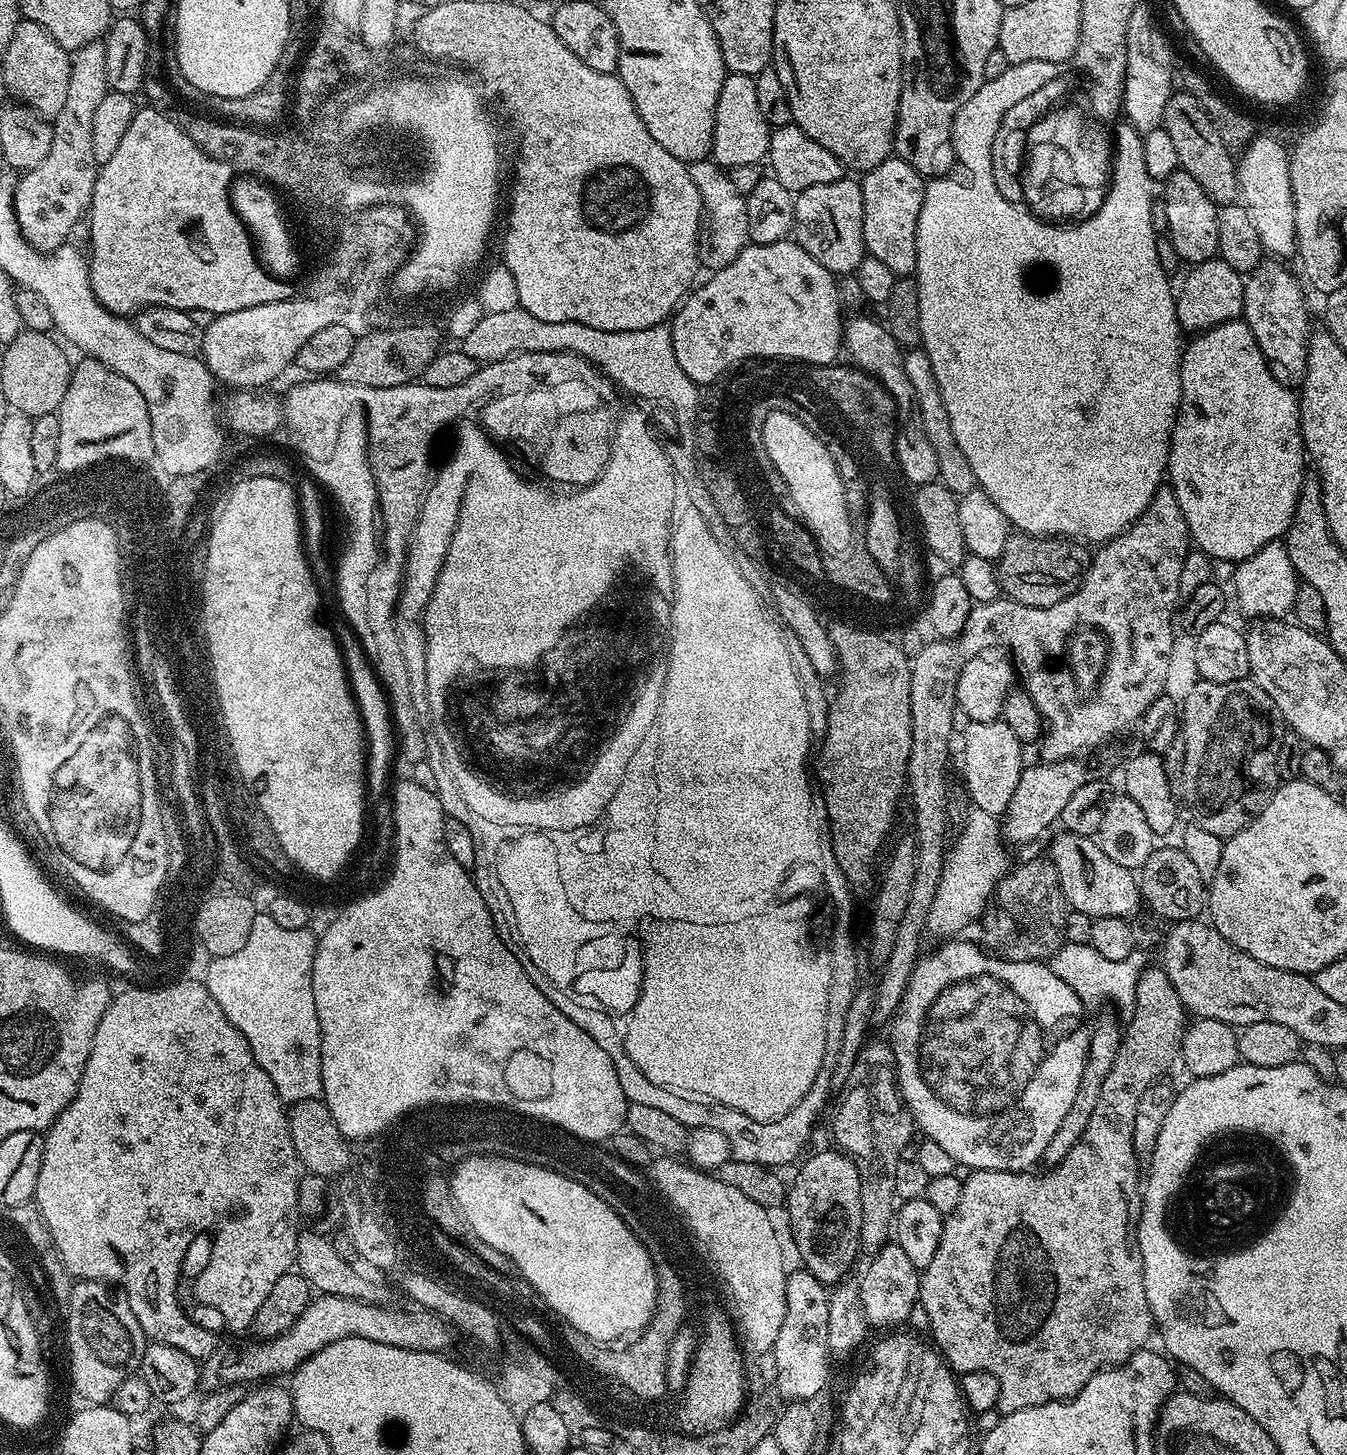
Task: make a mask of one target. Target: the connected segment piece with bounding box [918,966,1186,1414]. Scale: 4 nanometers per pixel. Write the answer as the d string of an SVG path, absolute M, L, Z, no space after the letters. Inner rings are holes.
M1156 966L1156 968L1145 967L1143 971L1141 971L1138 982L1136 983L1134 1002L1136 1004L1127 1017L1127 1020L1129 1019L1128 1024L1126 1020L1126 1027L1123 1029L1120 1038L1118 1058L1114 1058L1114 1066L1110 1066L1110 1074L1106 1074L1106 1082L1102 1085L1102 1095L1098 1097L1098 1103L1094 1106L1094 1114L1090 1114L1090 1123L1086 1125L1086 1134L1082 1134L1082 1138L1070 1150L1070 1154L1066 1154L1066 1158L1062 1158L1062 1162L1055 1165L1051 1170L1048 1170L1048 1173L1046 1173L1045 1176L1035 1176L1037 1173L1032 1170L1027 1172L1007 1172L1006 1170L982 1170L981 1168L978 1168L969 1171L967 1173L968 1177L965 1175L962 1180L962 1198L958 1198L958 1206L950 1213L947 1219L945 1219L942 1238L938 1242L938 1251L935 1252L934 1258L930 1261L930 1266L926 1266L920 1272L920 1298L918 1304L921 1309L924 1307L924 1316L928 1319L929 1330L932 1331L932 1336L930 1335L931 1343L935 1345L940 1355L948 1361L948 1367L953 1370L979 1370L994 1374L994 1378L1000 1387L1000 1397L996 1403L996 1408L1004 1414L1017 1412L1023 1408L1029 1408L1030 1406L1045 1404L1051 1400L1071 1400L1072 1397L1077 1396L1082 1390L1082 1386L1086 1386L1086 1382L1090 1382L1090 1378L1094 1378L1094 1374L1104 1371L1104 1369L1109 1366L1125 1364L1134 1353L1141 1351L1141 1349L1147 1345L1144 1343L1146 1343L1151 1336L1152 1339L1154 1336L1154 1321L1152 1318L1152 1311L1150 1310L1150 1302L1146 1298L1144 1271L1142 1270L1142 1254L1138 1250L1136 1225L1134 1223L1138 1216L1138 1189L1142 1184L1142 1168L1134 1154L1134 1114L1138 1114L1138 1098L1142 1098L1142 1094L1146 1094L1148 1087L1150 1087L1151 1084L1157 1083L1157 1081L1163 1077L1160 1075L1162 1075L1172 1063L1177 1063L1180 1055L1180 1043L1184 1037L1184 1029L1186 1027L1186 1019L1184 1020L1184 1016L1186 1017L1186 1009L1184 1003L1178 998L1178 992L1174 990L1170 978L1165 974L1163 967L1160 966Z

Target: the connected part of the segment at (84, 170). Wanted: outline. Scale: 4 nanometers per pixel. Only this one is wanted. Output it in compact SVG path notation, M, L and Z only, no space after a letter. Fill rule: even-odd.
M103 39L90 42L86 46L76 49L71 53L72 65L70 66L70 86L66 86L66 102L62 110L51 121L52 141L50 151L46 158L38 166L27 169L21 180L15 181L13 194L14 214L17 216L17 226L26 242L32 248L42 253L58 250L64 244L69 243L70 235L76 228L80 219L85 219L86 213L92 207L92 195L94 194L94 182L98 165L94 158L94 150L91 150L92 131L94 131L94 113L98 111L102 98L110 91L106 82L106 46Z

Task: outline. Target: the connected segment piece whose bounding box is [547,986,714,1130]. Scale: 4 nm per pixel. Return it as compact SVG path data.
M549 987L547 994L550 1002L554 1002L554 1006L558 1006L558 1010L562 1010L562 1014L566 1014L566 1018L570 1018L570 1022L574 1022L574 1026L586 1030L586 1034L590 1034L590 1038L594 1038L594 1042L598 1042L598 1046L602 1046L602 1050L606 1050L606 1054L610 1054L610 1062L614 1062L614 1070L618 1070L618 1083L622 1086L622 1094L628 1099L629 1104L654 1106L655 1109L662 1110L663 1113L670 1114L673 1118L678 1118L679 1122L682 1122L689 1130L713 1127L712 1112L708 1109L711 1107L703 1099L659 1088L657 1084L646 1078L646 1074L642 1074L642 1070L638 1070L638 1066L634 1066L634 1062L630 1062L630 1054L626 1054L626 1050L622 1046L622 1038L618 1034L616 1024L611 1016L602 1010L590 1010L586 1006L574 1002L574 998L570 998L570 994L566 994L563 988Z

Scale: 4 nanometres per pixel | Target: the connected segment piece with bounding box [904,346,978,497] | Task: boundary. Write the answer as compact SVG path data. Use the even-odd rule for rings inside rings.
M923 346L909 348L904 352L906 378L910 378L910 386L914 386L916 410L920 413L920 425L924 427L926 438L930 438L930 446L934 446L934 454L938 454L938 480L945 484L957 497L965 496L970 490L977 488L974 470L970 470L970 462L966 462L966 454L962 454L962 446L954 442L954 430L950 430L950 414L946 414L946 402L942 402L942 390L938 390L938 378L934 378L934 366L930 366L930 358Z

